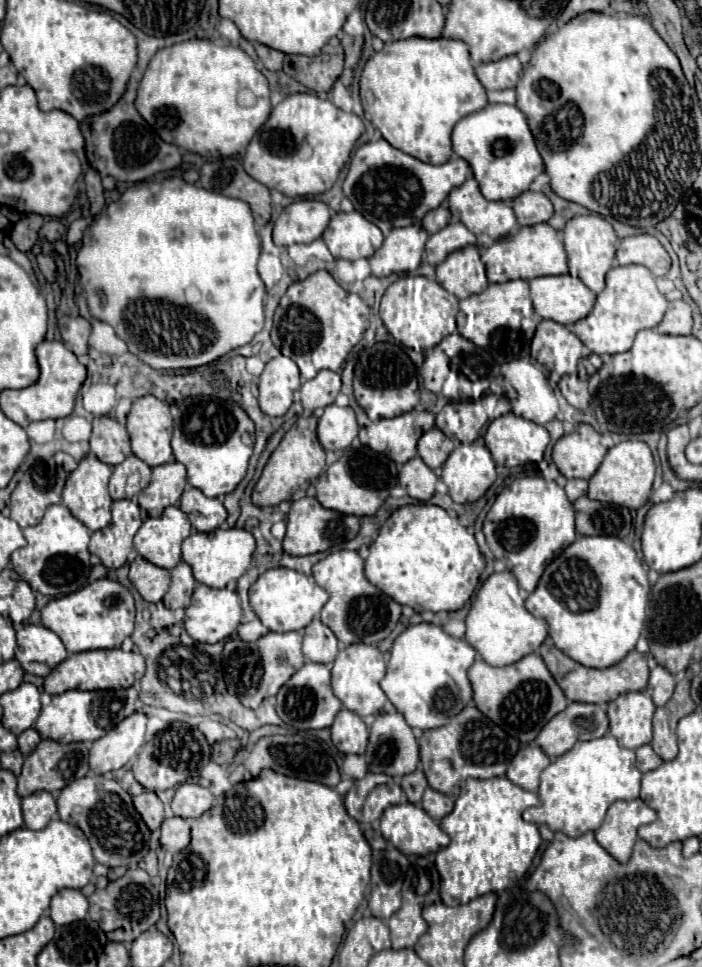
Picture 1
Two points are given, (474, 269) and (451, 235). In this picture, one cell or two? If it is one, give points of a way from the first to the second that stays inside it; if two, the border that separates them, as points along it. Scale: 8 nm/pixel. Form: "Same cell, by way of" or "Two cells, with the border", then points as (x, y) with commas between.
Two cells, with the border (433, 269), (436, 266), (438, 266), (438, 264), (441, 264), (452, 252), (455, 252), (456, 250), (461, 250), (466, 246), (477, 245)

